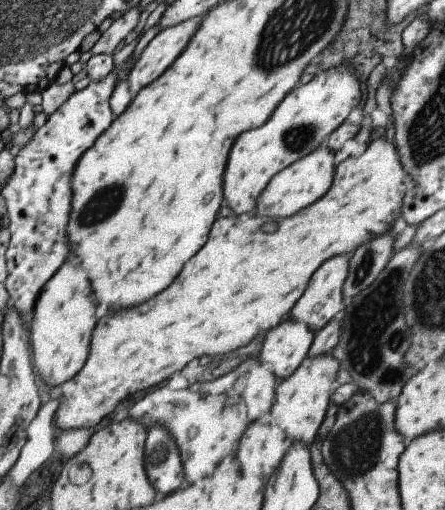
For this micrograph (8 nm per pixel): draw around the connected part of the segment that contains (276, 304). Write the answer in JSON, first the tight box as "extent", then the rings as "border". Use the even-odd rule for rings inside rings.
{"extent":[47,137,414,432],"border":[[[381,137],[370,140],[359,157],[348,157],[338,163],[334,173],[335,181],[321,199],[295,215],[275,219],[273,231],[257,229],[255,219],[245,223],[235,223],[235,215],[215,219],[205,245],[181,267],[171,285],[135,307],[103,315],[93,329],[91,349],[81,369],[62,384],[47,389],[49,399],[58,403],[52,413],[56,427],[67,432],[103,424],[101,417],[118,411],[123,404],[119,401],[129,393],[133,395],[141,391],[140,395],[149,387],[165,381],[173,371],[185,367],[191,359],[233,351],[257,333],[275,327],[301,297],[313,269],[317,269],[325,257],[353,251],[363,241],[391,230],[400,213],[404,191],[414,185],[411,176],[400,166],[394,144]]]}

